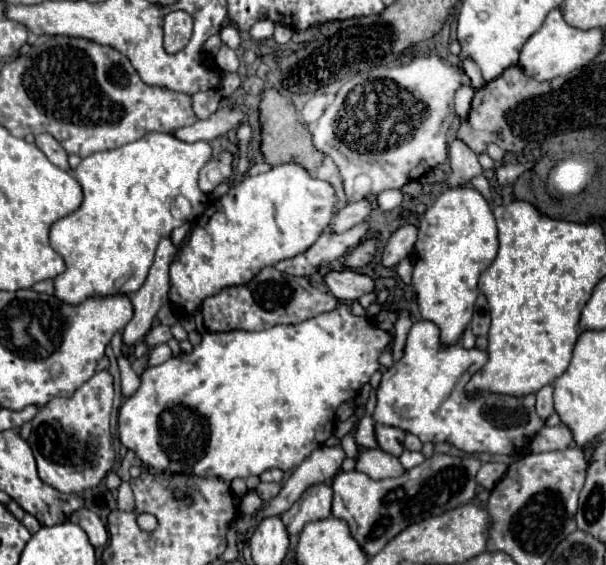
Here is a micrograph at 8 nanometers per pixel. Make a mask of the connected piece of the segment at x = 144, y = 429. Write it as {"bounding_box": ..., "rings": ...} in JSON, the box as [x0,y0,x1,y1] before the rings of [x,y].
{"bounding_box":[119,304,393,482],"rings":[[[337,304],[335,312],[323,312],[319,316],[313,316],[311,320],[299,322],[299,324],[279,324],[269,330],[261,332],[245,332],[245,330],[229,330],[229,332],[203,332],[201,342],[193,348],[191,354],[173,356],[167,362],[159,366],[151,366],[141,374],[141,386],[139,390],[125,400],[125,404],[119,410],[119,438],[123,446],[133,450],[145,464],[153,466],[155,470],[169,470],[169,472],[187,472],[197,476],[219,476],[227,482],[233,478],[249,478],[259,476],[269,468],[279,470],[293,470],[297,468],[319,444],[323,444],[335,428],[335,412],[337,408],[357,396],[357,392],[369,382],[369,378],[379,370],[379,356],[387,346],[393,342],[391,330],[381,330],[373,326],[367,318],[355,316],[347,304]]]}

